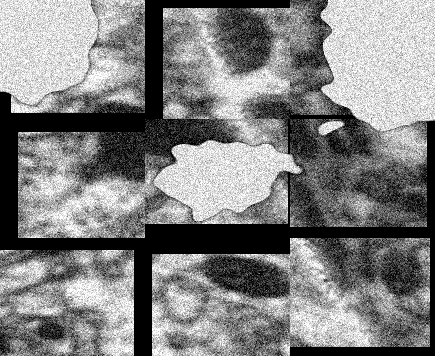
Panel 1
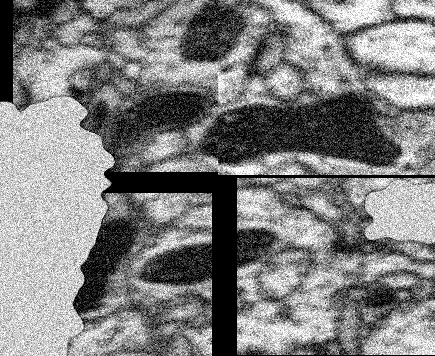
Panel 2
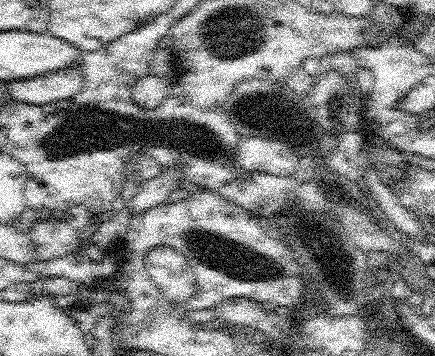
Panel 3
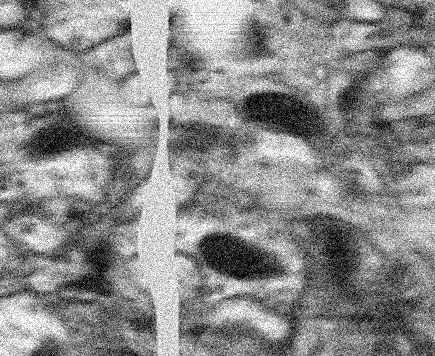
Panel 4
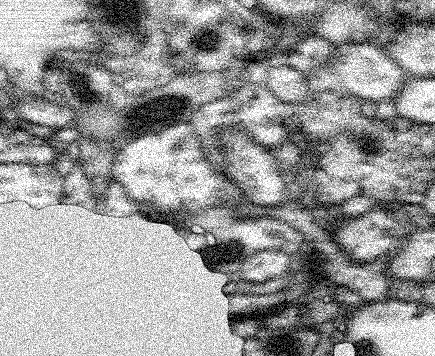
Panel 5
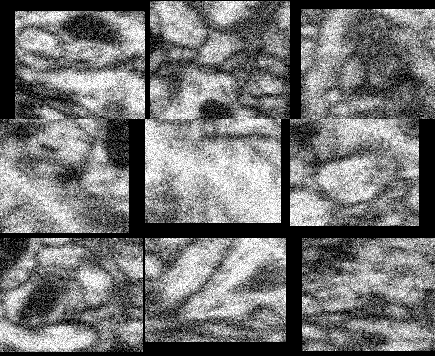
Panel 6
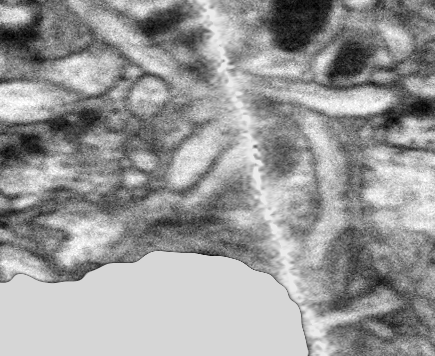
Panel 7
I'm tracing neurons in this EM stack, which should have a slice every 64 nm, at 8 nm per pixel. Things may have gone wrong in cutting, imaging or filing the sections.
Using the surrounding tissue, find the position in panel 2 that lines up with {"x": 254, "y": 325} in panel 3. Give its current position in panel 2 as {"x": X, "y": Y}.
{"x": 178, "y": 321}

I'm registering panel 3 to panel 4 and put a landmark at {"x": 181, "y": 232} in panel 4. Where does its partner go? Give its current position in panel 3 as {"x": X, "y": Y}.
{"x": 162, "y": 225}

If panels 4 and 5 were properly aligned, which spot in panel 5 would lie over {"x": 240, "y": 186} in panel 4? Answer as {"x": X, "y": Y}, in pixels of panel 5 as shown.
{"x": 200, "y": 195}

